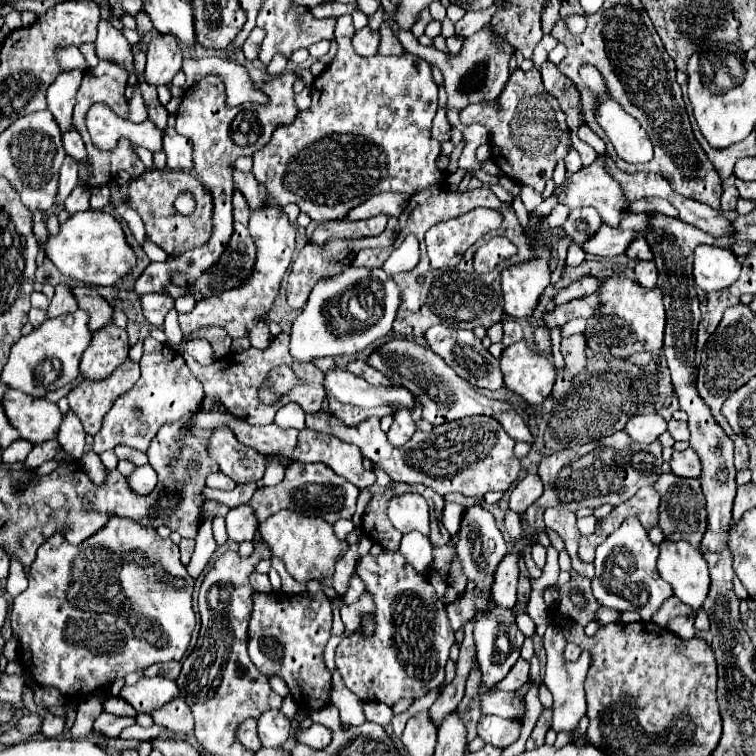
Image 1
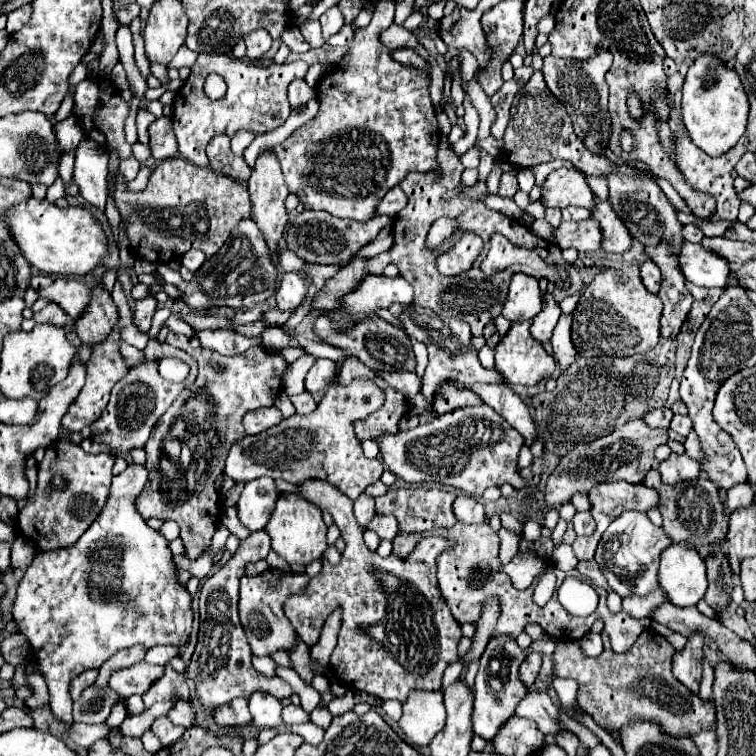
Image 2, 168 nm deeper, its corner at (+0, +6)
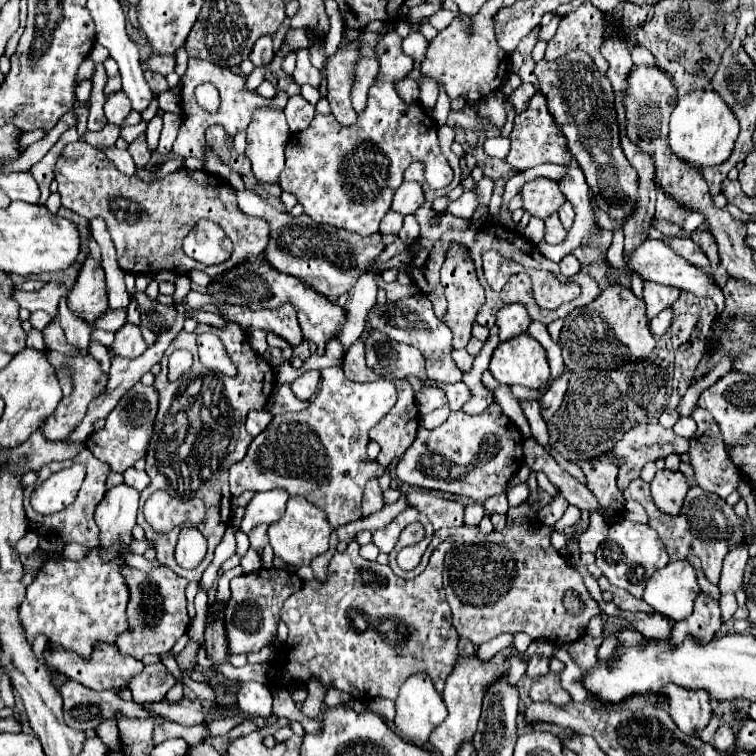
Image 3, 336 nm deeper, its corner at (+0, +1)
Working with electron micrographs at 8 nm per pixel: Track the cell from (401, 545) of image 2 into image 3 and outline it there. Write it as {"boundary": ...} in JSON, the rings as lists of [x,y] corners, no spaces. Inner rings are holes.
{"boundary":[[[537,520],[529,522],[529,524],[521,524],[521,526],[505,526],[501,532],[493,530],[491,534],[481,534],[479,526],[459,526],[459,528],[441,528],[435,531],[434,536],[421,558],[421,562],[412,571],[405,572],[401,570],[397,564],[396,556],[402,546],[404,533],[410,533],[412,526],[408,526],[402,533],[395,547],[389,554],[389,566],[393,572],[404,579],[412,579],[424,571],[428,561],[428,551],[435,550],[443,540],[447,540],[449,536],[455,539],[457,548],[453,548],[453,570],[447,570],[447,576],[443,576],[443,588],[447,592],[447,602],[451,606],[453,612],[453,626],[457,630],[459,636],[469,638],[475,646],[503,634],[517,634],[517,632],[525,632],[529,634],[533,640],[553,640],[555,644],[571,644],[575,640],[579,640],[585,634],[587,622],[591,616],[601,614],[599,604],[591,598],[591,594],[587,592],[581,574],[551,546],[551,532],[553,526],[541,524]],[[567,590],[577,592],[577,596],[583,602],[583,608],[579,614],[571,614],[565,610],[563,606],[563,596]]]}

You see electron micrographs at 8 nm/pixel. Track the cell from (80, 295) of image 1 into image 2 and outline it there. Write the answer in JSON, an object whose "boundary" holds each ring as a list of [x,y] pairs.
{"boundary":[[[55,279],[53,285],[39,291],[39,297],[45,297],[49,301],[59,303],[65,313],[69,313],[73,319],[79,319],[83,311],[91,303],[91,289],[75,279]]]}

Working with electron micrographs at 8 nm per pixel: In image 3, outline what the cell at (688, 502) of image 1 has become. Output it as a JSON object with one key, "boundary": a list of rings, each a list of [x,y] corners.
{"boundary":[[[641,478],[633,480],[625,490],[623,490],[623,498],[625,500],[637,500],[639,504],[643,504],[649,522],[647,526],[657,530],[661,542],[667,548],[667,554],[671,558],[671,562],[675,560],[683,560],[685,556],[693,554],[701,560],[705,578],[711,584],[719,582],[719,574],[721,574],[721,562],[723,556],[727,552],[731,552],[737,544],[745,544],[747,542],[747,532],[745,532],[745,522],[733,512],[733,506],[727,506],[727,502],[719,496],[711,496],[709,492],[703,492],[701,488],[691,488],[687,492],[685,504],[683,504],[683,512],[679,516],[663,516],[663,512],[659,512],[651,500],[651,492],[649,492],[649,484],[643,482]]]}

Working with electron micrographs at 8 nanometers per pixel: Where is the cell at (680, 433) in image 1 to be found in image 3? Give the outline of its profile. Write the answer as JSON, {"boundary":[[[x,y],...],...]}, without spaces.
{"boundary":[[[687,416],[687,418],[681,418],[681,420],[673,426],[673,430],[675,430],[675,434],[679,434],[679,436],[691,438],[691,436],[695,434],[695,430],[697,430],[697,424],[695,424],[695,420],[693,420],[691,416]]]}

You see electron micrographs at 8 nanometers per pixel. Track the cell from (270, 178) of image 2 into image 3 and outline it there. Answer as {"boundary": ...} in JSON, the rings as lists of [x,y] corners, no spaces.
{"boundary":[[[263,106],[253,112],[247,128],[247,158],[253,164],[253,176],[261,182],[277,184],[285,166],[283,150],[289,140],[289,126],[283,110]]]}

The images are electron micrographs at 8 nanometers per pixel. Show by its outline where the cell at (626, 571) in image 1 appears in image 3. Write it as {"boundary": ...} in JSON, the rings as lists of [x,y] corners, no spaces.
{"boundary":[[[625,520],[623,524],[613,524],[609,528],[609,534],[603,540],[603,544],[599,544],[595,556],[597,556],[597,566],[605,574],[605,578],[613,586],[629,590],[635,598],[643,596],[643,588],[647,580],[653,576],[653,572],[669,562],[667,550],[663,548],[659,536],[655,536],[655,530],[647,528],[647,524],[635,524],[629,520]]]}

